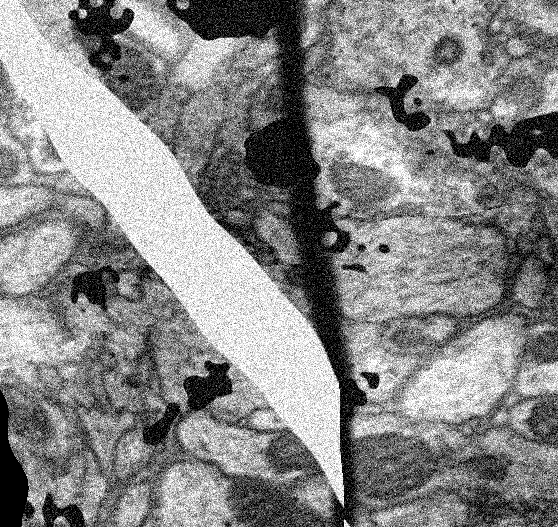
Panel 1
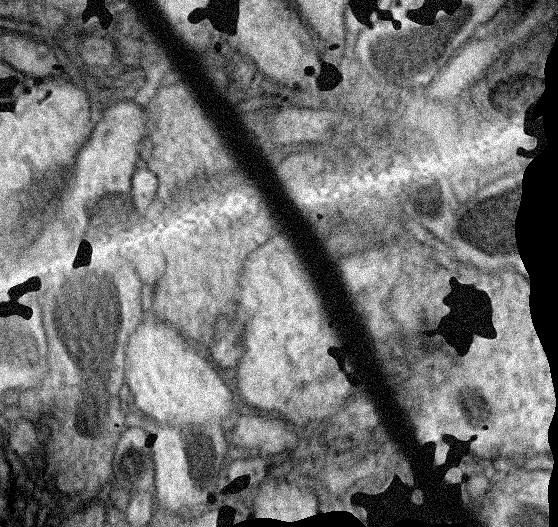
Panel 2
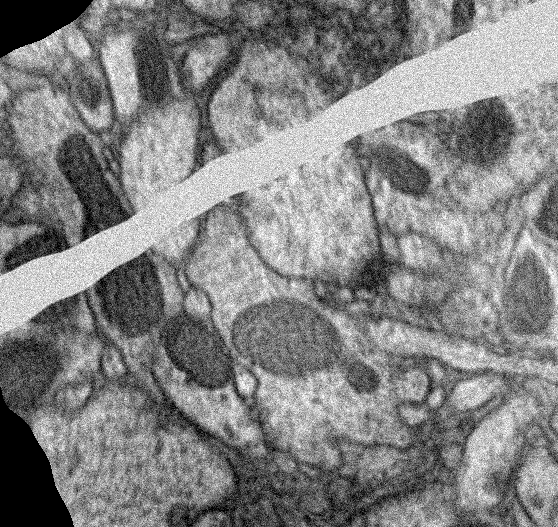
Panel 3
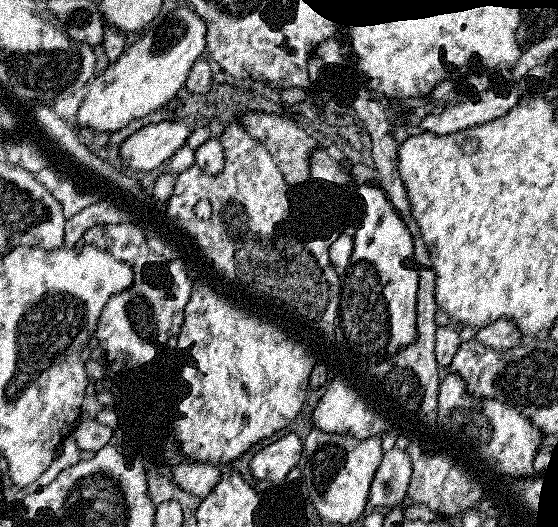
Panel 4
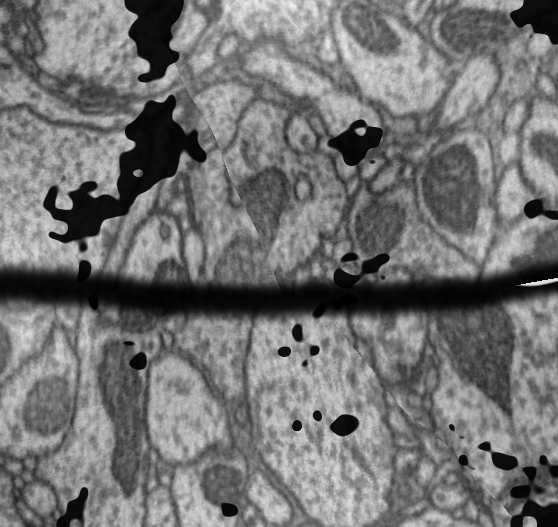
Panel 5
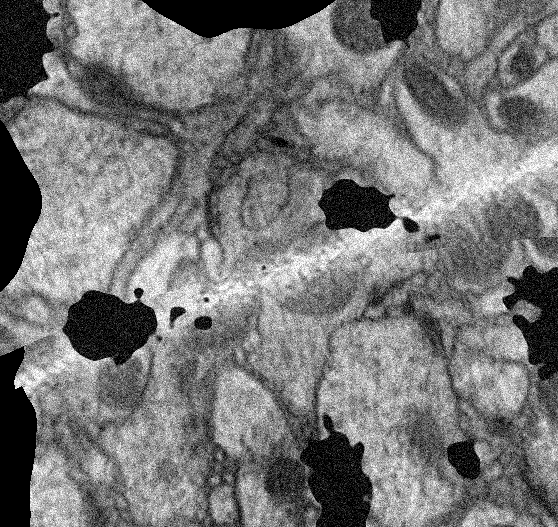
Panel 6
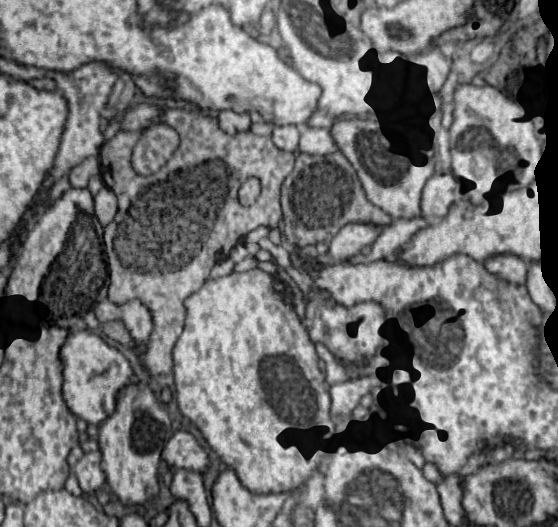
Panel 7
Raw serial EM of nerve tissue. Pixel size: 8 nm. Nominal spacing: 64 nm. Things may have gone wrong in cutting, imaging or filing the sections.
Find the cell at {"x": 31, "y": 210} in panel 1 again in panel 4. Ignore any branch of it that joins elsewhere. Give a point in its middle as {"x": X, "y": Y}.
{"x": 131, "y": 1}

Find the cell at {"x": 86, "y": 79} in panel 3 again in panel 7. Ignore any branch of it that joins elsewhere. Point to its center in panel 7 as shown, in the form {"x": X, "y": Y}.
{"x": 91, "y": 477}

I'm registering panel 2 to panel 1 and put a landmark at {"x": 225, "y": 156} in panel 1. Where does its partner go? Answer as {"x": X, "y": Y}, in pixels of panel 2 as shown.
{"x": 328, "y": 160}

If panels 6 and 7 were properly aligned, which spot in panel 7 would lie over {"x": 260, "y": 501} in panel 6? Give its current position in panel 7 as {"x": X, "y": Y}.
{"x": 127, "y": 467}

